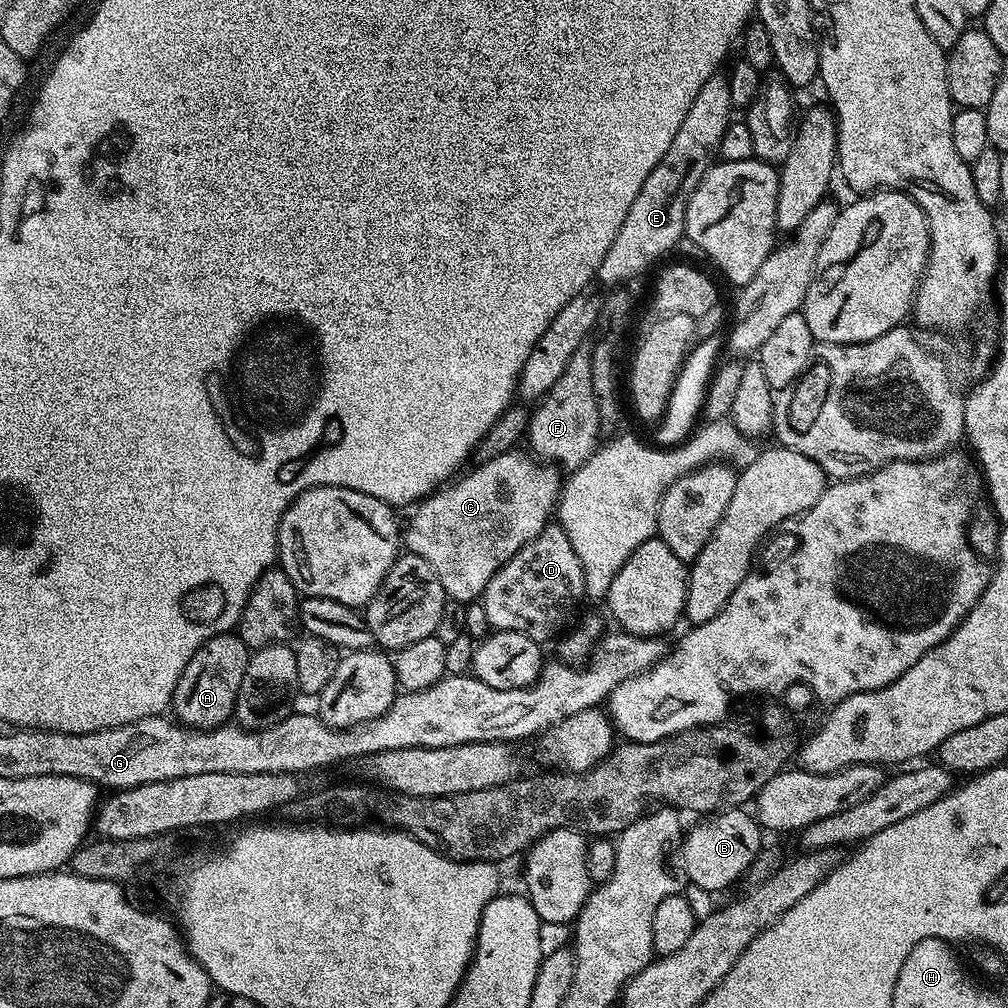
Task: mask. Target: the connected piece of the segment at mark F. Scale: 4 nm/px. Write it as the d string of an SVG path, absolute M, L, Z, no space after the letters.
M588 342L574 350L558 382L550 386L548 393L531 409L528 417L526 444L532 455L564 470L575 470L583 466L598 447L596 435L600 432L602 417L600 399L594 394L591 369L593 351L593 345Z

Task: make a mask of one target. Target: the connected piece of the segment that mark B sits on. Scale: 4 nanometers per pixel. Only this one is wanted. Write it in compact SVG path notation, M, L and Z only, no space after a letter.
M743 807L726 808L723 812L705 815L693 828L687 829L682 841L682 863L688 883L719 894L723 888L739 881L754 862L762 847L762 829L753 813Z

